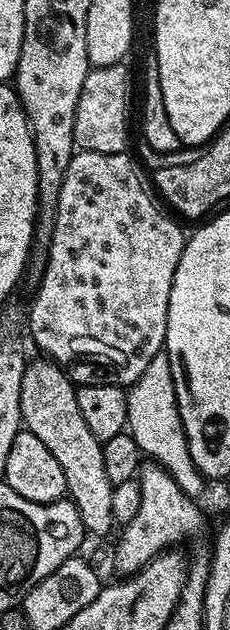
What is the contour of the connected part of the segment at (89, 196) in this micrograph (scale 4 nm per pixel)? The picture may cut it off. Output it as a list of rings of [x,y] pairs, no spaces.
[[[78,150],[74,154],[71,165],[67,165],[67,173],[63,177],[63,189],[59,189],[55,229],[49,246],[49,257],[45,260],[45,272],[40,285],[32,292],[33,304],[30,305],[29,311],[27,307],[29,335],[33,338],[34,345],[41,350],[38,352],[42,356],[52,359],[58,365],[74,363],[77,367],[93,367],[94,373],[97,374],[94,376],[98,380],[114,385],[132,385],[143,373],[143,369],[147,369],[151,357],[162,354],[167,333],[167,309],[171,297],[171,285],[175,281],[175,269],[179,265],[179,257],[183,253],[187,238],[186,232],[181,232],[180,225],[176,223],[178,220],[172,214],[164,215],[157,208],[158,200],[151,194],[147,183],[146,187],[129,153],[91,153]]]

